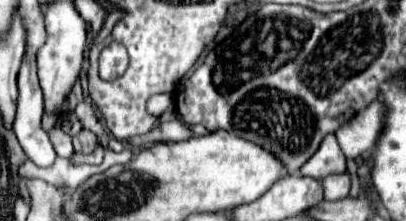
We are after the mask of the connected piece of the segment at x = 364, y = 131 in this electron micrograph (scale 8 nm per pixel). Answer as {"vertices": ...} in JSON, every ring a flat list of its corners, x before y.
{"vertices":[[379,102,367,108,367,114,361,112,349,124,335,132,337,142,347,158,357,158,359,154,371,150,383,128,383,106]]}

